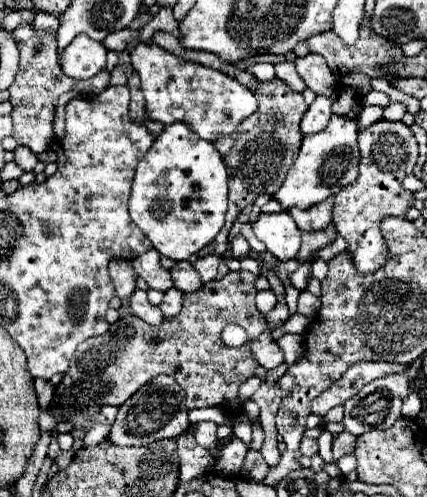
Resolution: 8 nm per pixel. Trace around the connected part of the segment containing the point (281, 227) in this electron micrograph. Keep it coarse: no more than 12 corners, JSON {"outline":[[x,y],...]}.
{"outline":[[288,212],[260,214],[254,234],[278,260],[294,260],[300,230]]}

